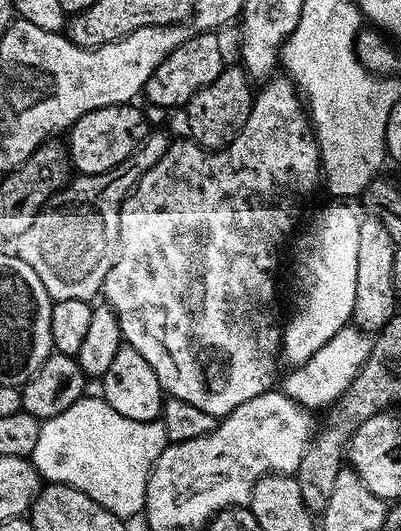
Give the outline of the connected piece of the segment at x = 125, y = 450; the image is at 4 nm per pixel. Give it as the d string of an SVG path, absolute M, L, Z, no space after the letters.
M84 395L76 403L72 403L72 407L68 407L68 411L60 411L60 415L52 415L48 420L42 422L43 434L48 435L48 445L50 441L50 457L54 461L62 461L62 477L61 480L66 483L86 483L82 481L94 481L94 485L98 489L106 492L104 504L108 511L119 515L127 515L126 513L141 514L146 507L146 488L148 487L148 479L152 467L156 463L156 459L160 459L162 452L166 450L168 444L166 432L164 431L164 423L161 419L156 421L141 421L140 419L128 419L125 415L120 415L120 411L112 411L112 407L108 407L108 403L103 401L101 396Z

